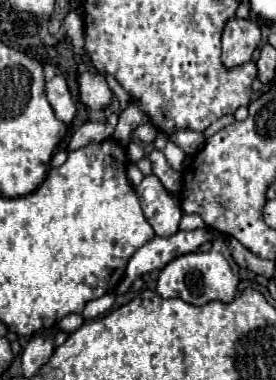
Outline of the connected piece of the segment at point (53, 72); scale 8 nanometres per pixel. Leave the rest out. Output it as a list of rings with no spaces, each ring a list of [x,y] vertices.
[[[44,64],[44,78],[46,78],[46,96],[50,106],[54,108],[54,114],[64,122],[70,124],[76,116],[76,104],[70,96],[70,90],[66,86],[66,80],[58,66]]]

